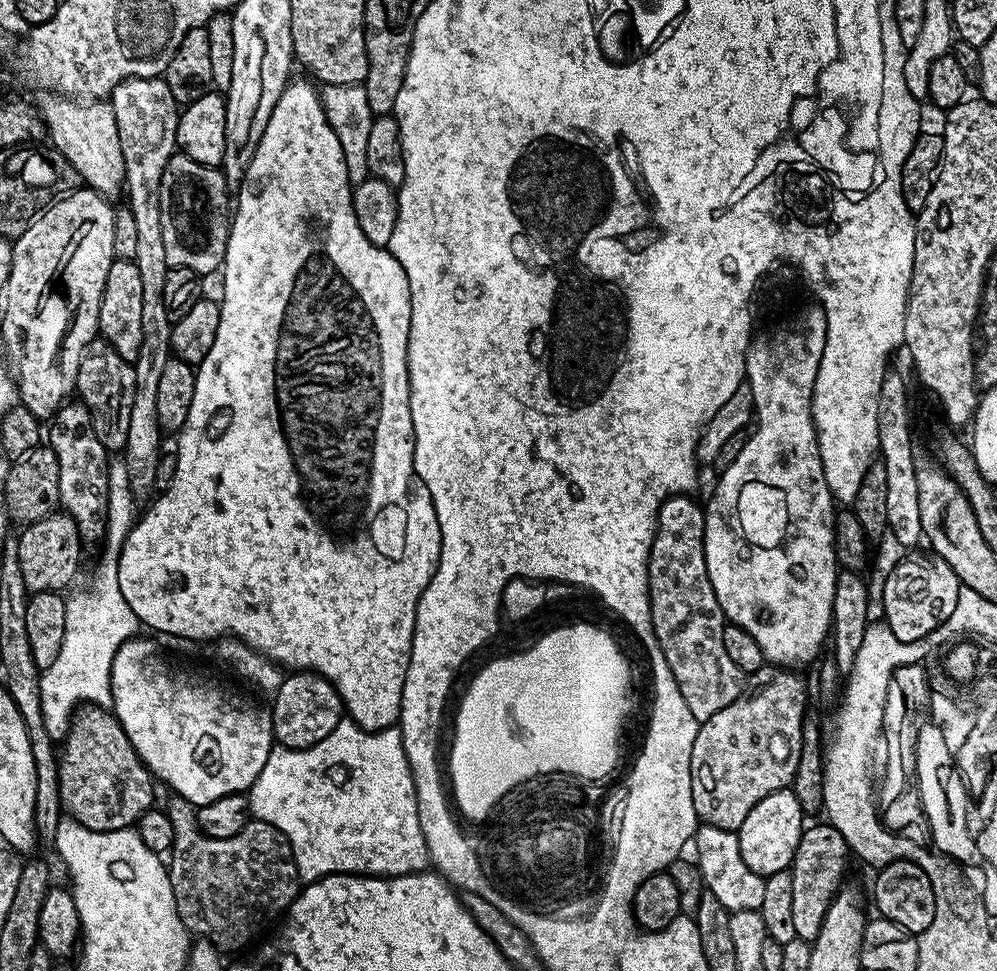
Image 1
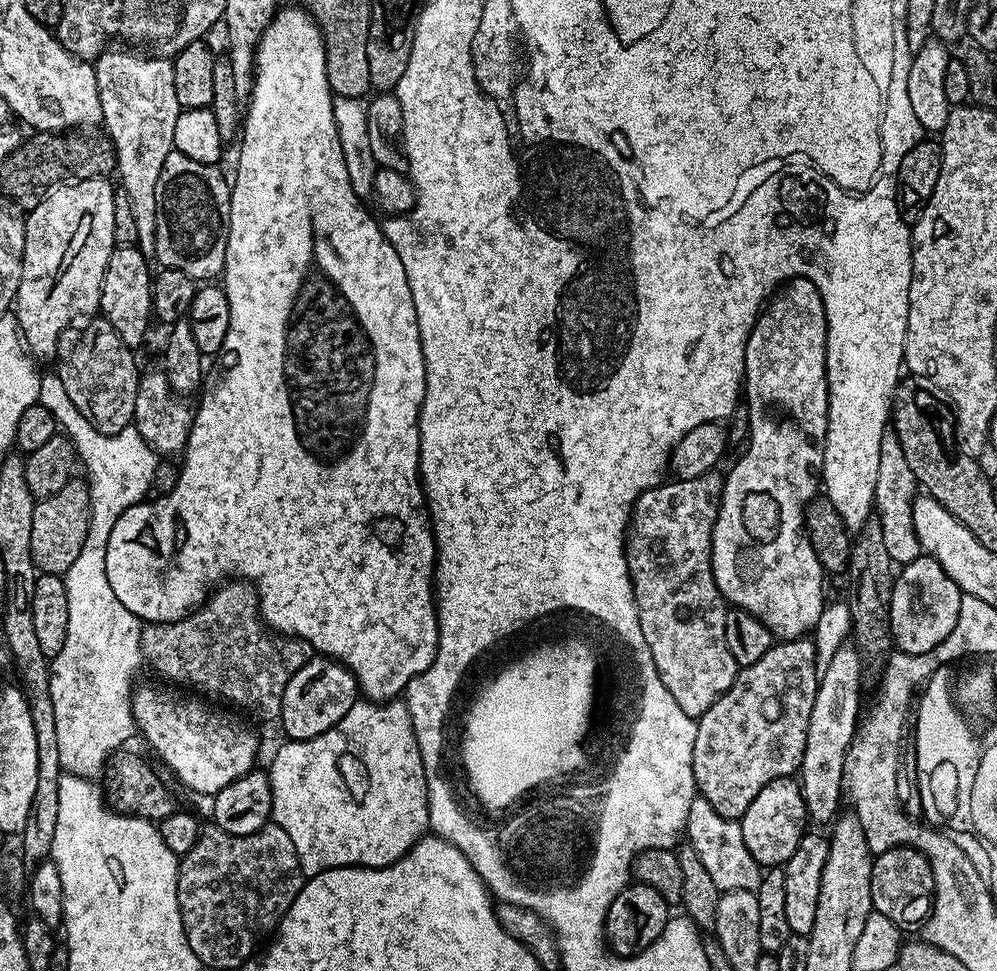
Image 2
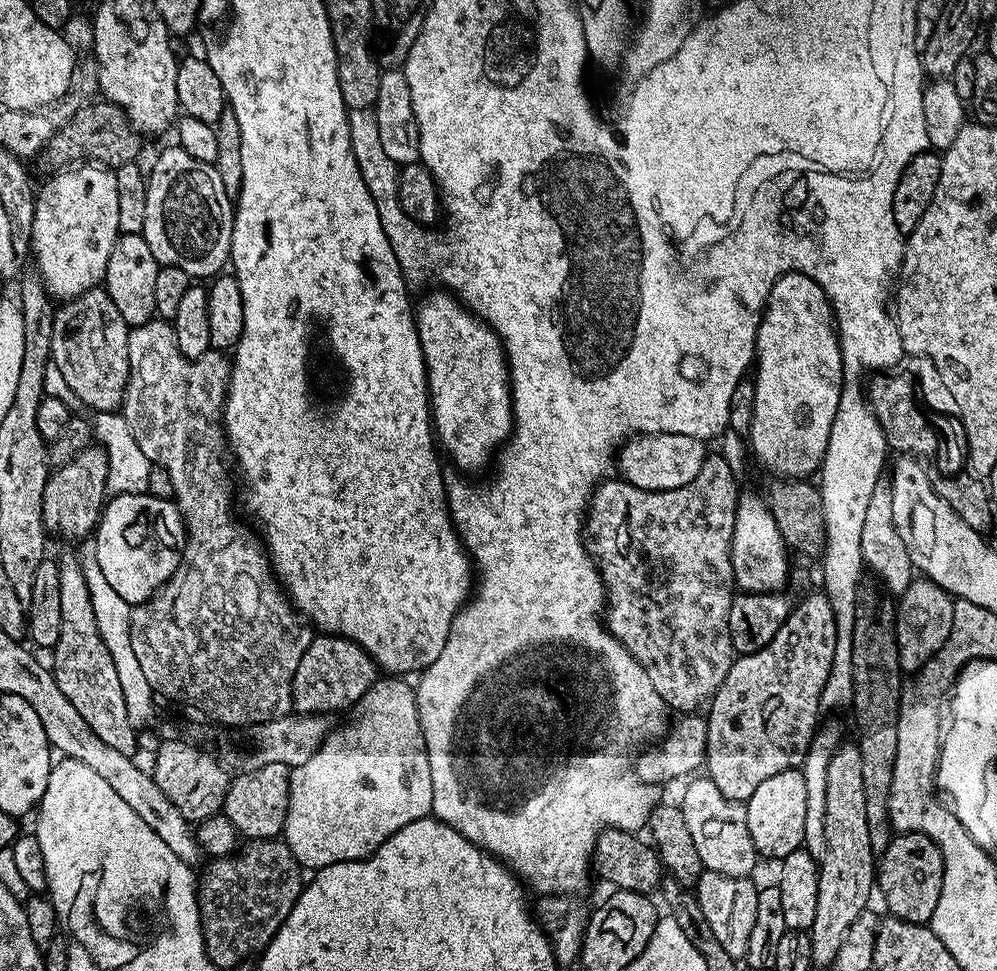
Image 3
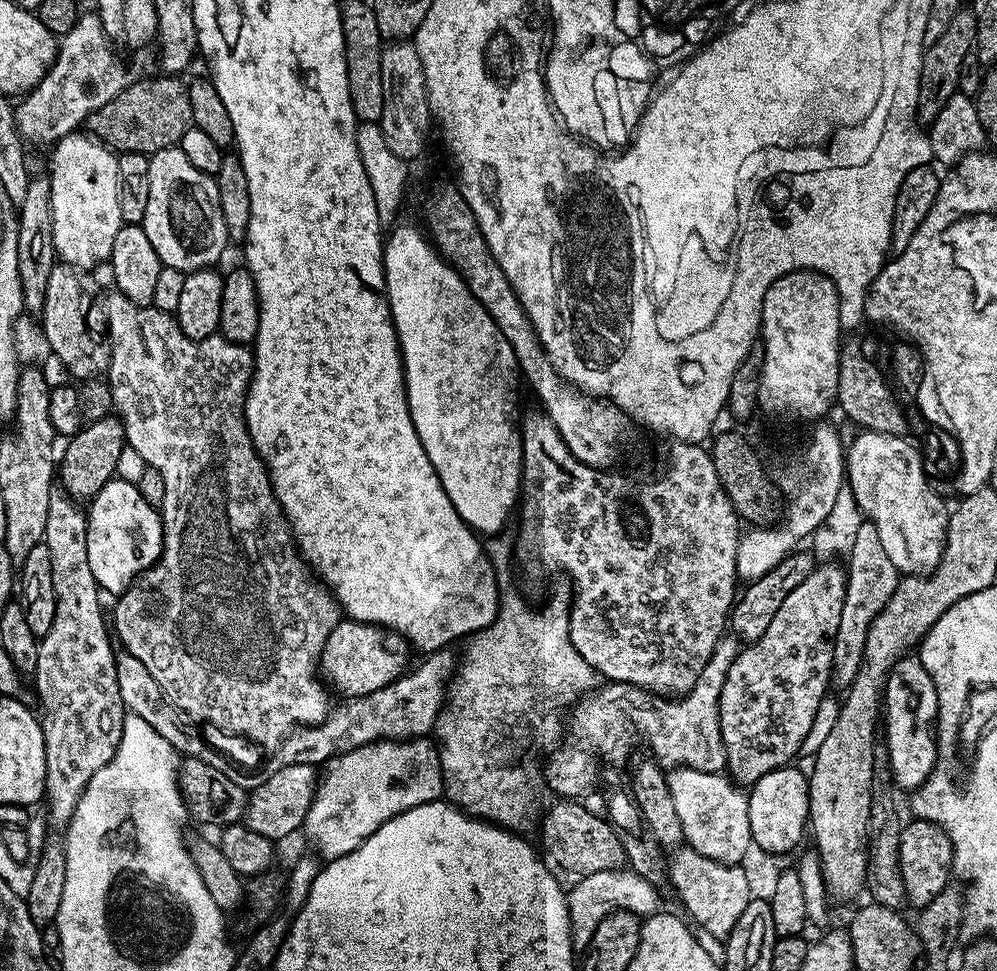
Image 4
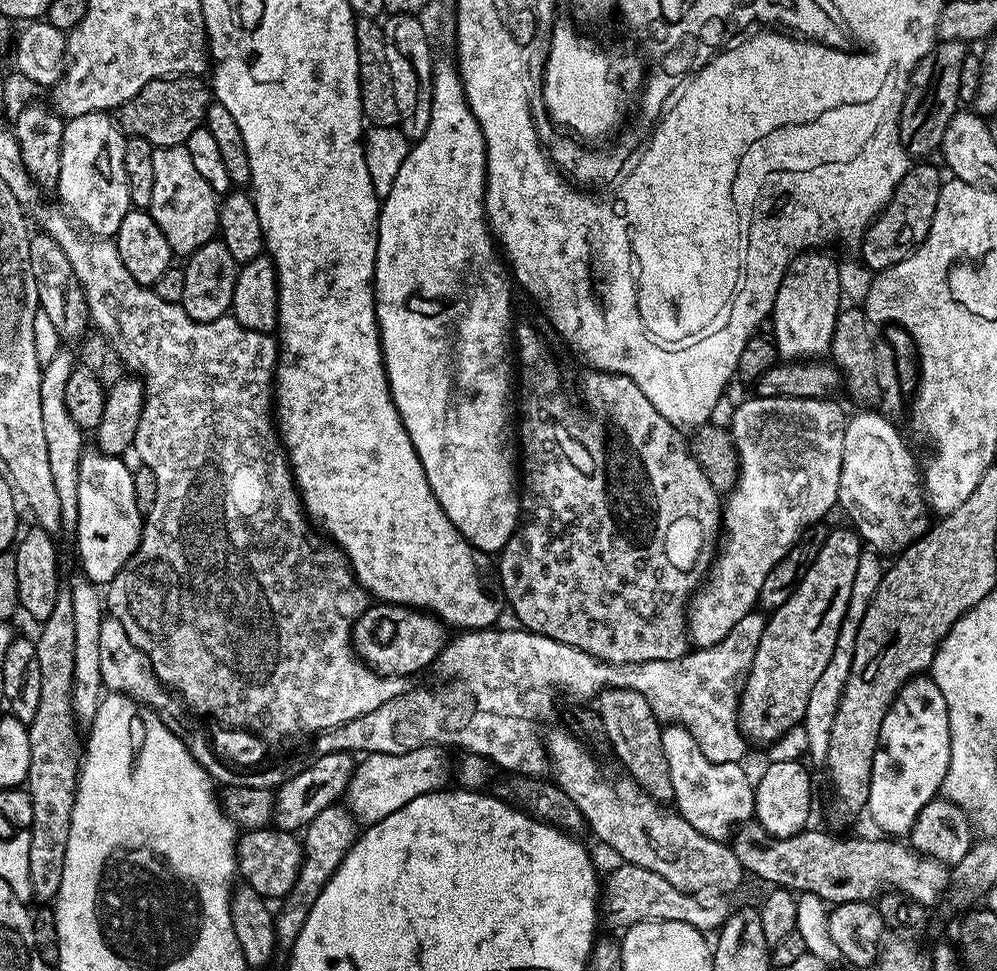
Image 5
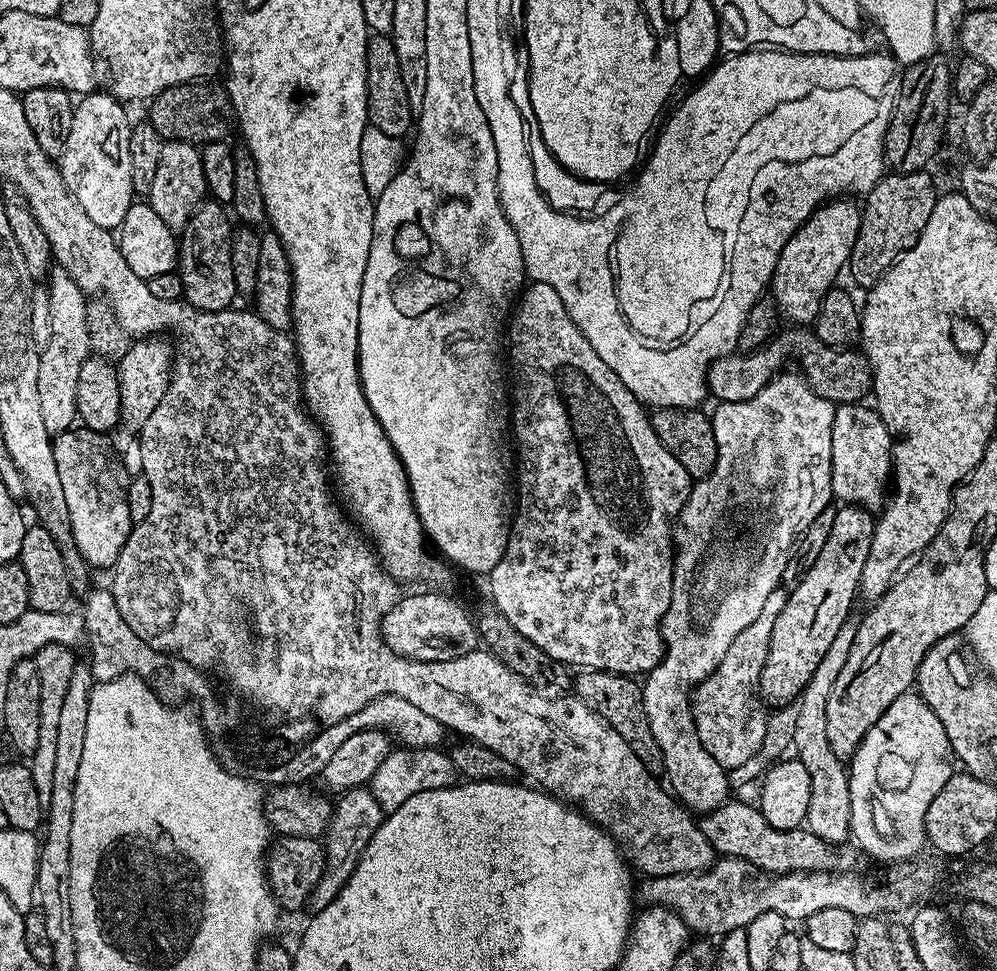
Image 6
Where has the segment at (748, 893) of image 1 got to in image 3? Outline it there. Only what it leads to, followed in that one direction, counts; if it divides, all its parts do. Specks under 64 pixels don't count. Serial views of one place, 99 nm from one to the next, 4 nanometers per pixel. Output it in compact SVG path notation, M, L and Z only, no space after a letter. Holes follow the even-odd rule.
M700 778L687 781L688 789L684 797L678 800L678 807L686 818L686 826L694 837L694 847L698 849L705 869L730 878L751 877L756 868L758 853L750 838L750 826L746 822L747 807L739 800L726 798L712 780L696 779Z

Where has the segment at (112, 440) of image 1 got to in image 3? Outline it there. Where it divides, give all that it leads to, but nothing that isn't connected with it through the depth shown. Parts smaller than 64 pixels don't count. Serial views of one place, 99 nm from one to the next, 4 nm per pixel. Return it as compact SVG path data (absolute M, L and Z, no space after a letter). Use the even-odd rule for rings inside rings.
M100 286L89 288L81 296L61 303L55 309L52 325L51 361L58 364L79 403L92 408L93 413L116 412L124 403L130 374L130 326L118 314L110 294Z

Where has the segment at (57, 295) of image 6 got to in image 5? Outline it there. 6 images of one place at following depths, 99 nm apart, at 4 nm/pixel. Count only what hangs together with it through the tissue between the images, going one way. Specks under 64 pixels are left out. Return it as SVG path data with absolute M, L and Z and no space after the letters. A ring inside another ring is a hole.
M65 350L54 354L50 362L43 365L40 373L40 401L42 402L42 430L46 433L48 453L50 454L50 474L54 476L54 490L58 490L58 506L62 506L61 529L68 534L75 533L78 522L78 470L80 458L85 451L85 429L70 418L66 410L66 381L74 367L74 356Z

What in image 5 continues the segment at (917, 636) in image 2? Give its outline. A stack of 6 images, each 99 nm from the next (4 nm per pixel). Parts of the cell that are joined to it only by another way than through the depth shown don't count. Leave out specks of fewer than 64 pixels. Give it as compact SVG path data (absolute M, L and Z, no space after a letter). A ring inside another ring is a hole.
M921 674L907 680L902 686L902 690L894 698L894 702L890 706L890 710L886 714L886 718L882 722L882 730L880 731L880 747L877 748L874 758L872 759L872 773L870 774L870 790L868 791L867 815L872 815L872 820L881 828L881 833L887 834L892 838L904 838L911 833L914 822L918 818L918 810L922 810L922 806L929 804L931 800L937 799L938 793L943 789L944 779L946 778L946 770L950 766L950 722L948 721L948 711L946 710L946 698L942 698L942 690L938 690L938 686L932 681L931 675Z

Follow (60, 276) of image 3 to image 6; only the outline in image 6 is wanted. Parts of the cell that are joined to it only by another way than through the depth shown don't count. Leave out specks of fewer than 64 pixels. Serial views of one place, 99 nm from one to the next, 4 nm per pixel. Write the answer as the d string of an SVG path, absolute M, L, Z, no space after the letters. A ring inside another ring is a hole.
M99 90L85 95L84 100L72 109L72 121L70 122L70 134L66 138L66 150L58 158L60 173L76 201L90 214L98 226L109 230L119 229L122 218L126 218L126 210L134 202L132 179L130 178L130 130L132 124L124 113L125 105L111 94L103 96Z

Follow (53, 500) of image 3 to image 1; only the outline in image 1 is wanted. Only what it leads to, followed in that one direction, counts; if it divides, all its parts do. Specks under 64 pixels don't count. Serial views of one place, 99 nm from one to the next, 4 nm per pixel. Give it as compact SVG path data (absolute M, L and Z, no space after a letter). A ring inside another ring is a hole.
M57 510L21 532L24 533L18 536L18 566L22 566L22 582L26 582L29 593L63 593L80 568L82 541L76 520L67 512Z

